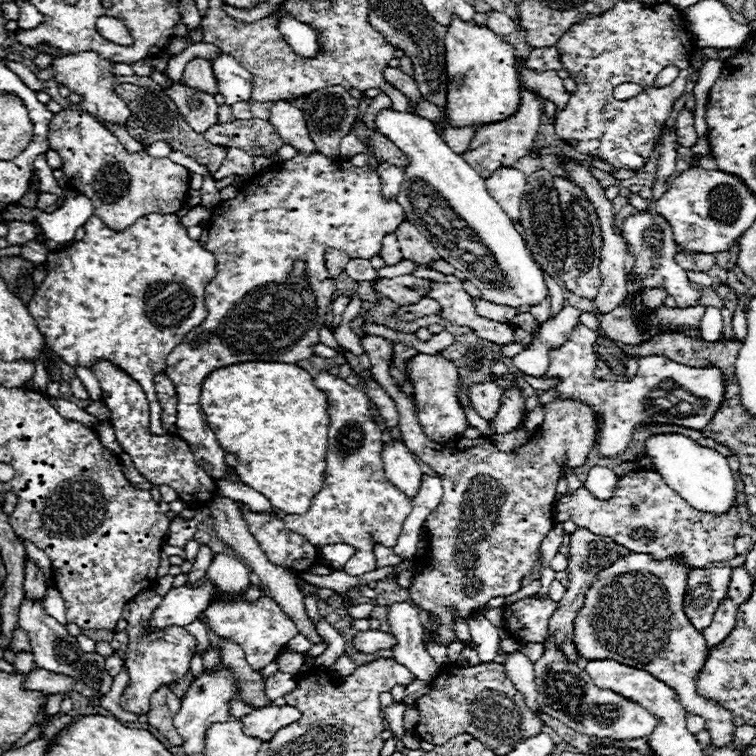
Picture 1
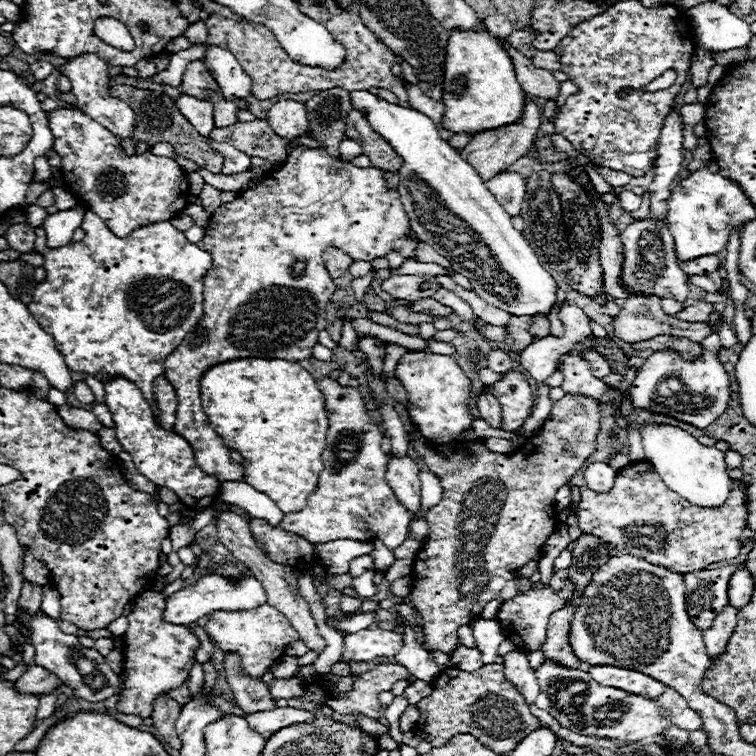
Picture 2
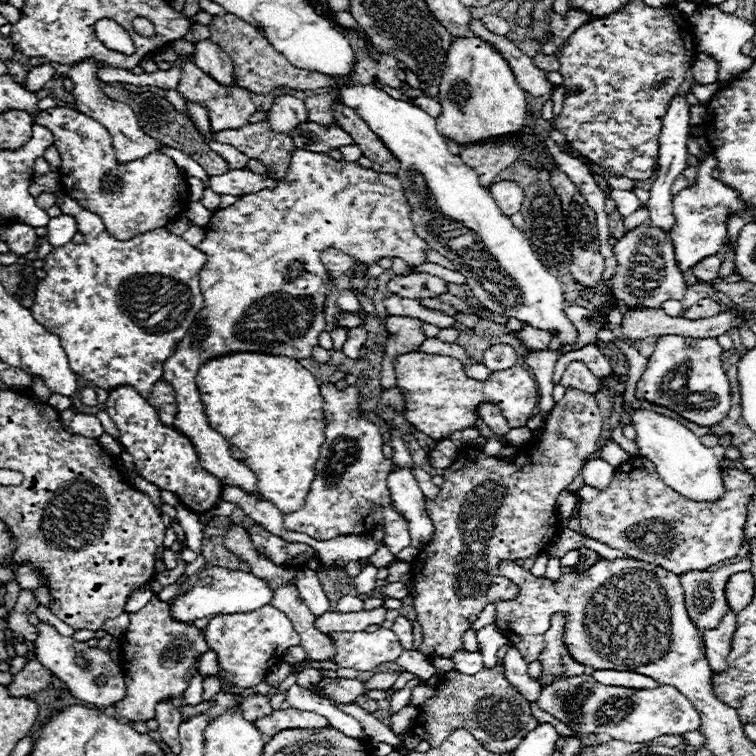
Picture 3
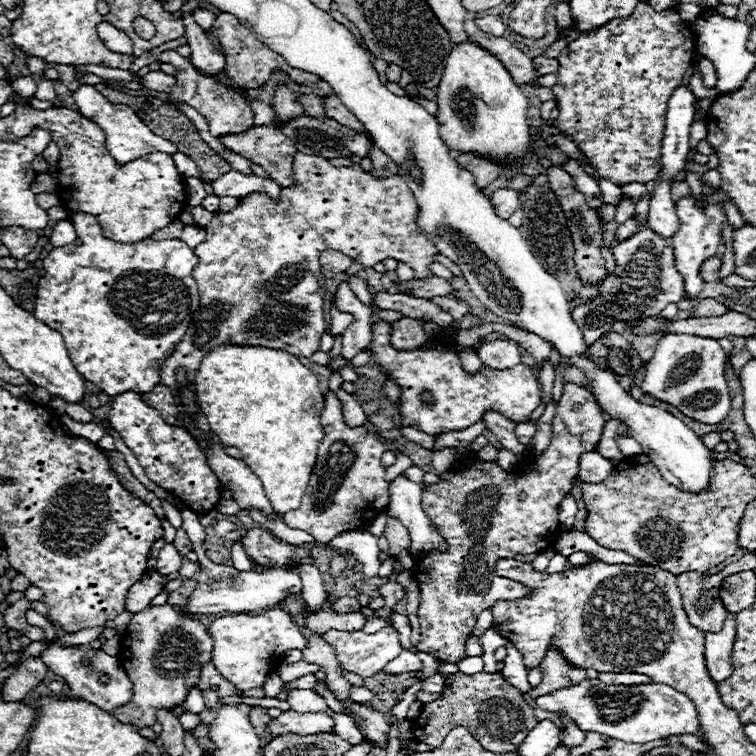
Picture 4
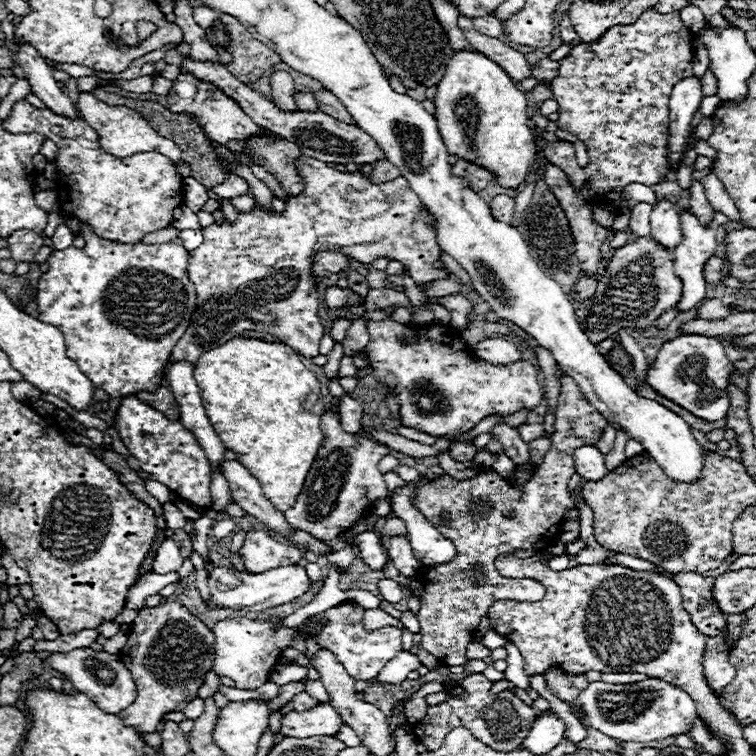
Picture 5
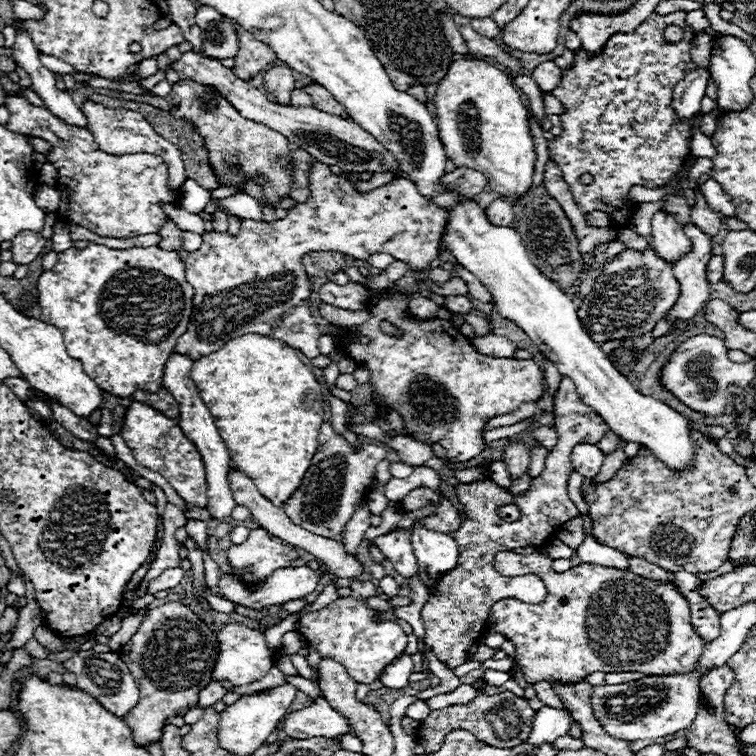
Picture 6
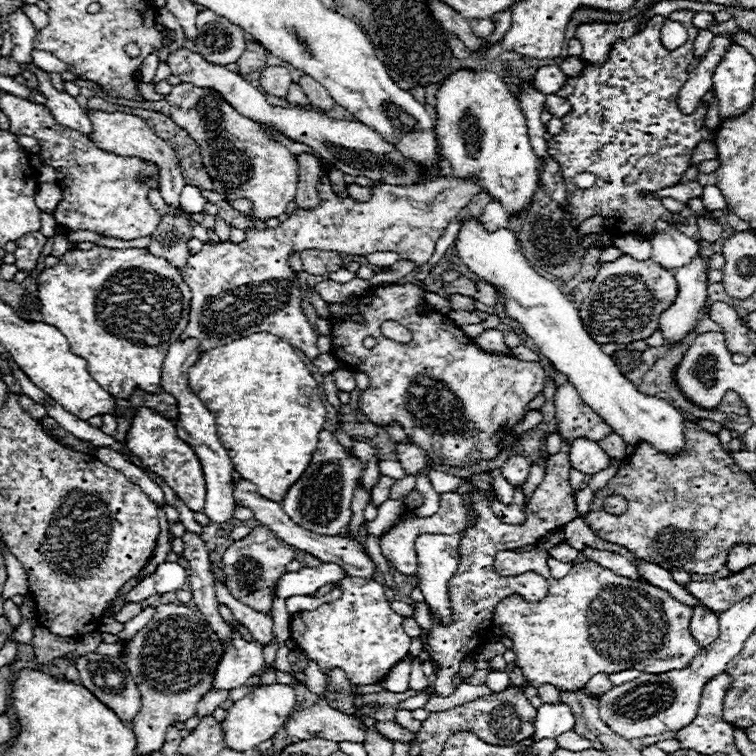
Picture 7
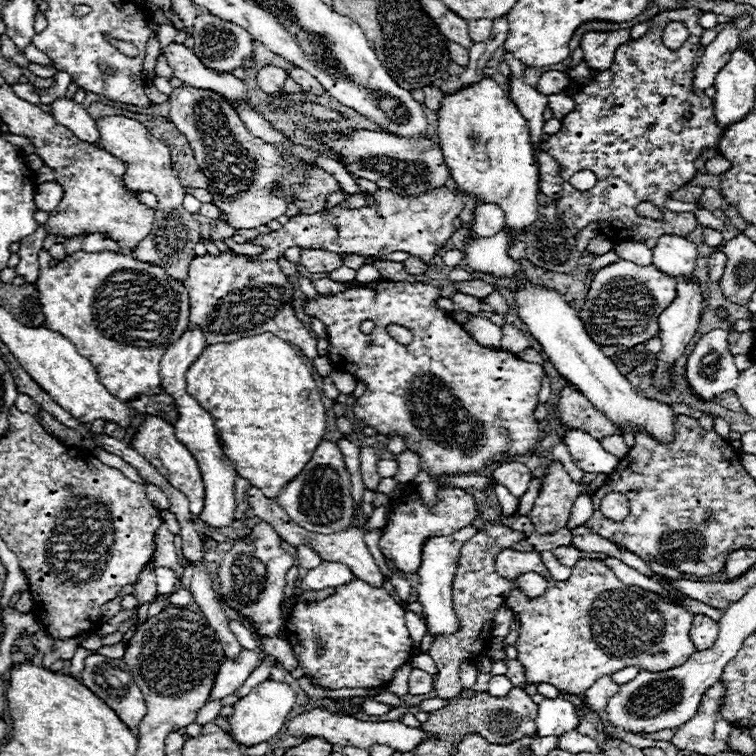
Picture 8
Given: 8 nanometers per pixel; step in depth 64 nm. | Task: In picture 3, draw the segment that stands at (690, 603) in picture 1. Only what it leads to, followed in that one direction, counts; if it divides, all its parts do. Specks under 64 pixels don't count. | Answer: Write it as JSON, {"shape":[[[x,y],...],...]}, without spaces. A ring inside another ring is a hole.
{"shape":[[[744,558],[716,572],[680,574],[680,586],[684,588],[684,602],[686,602],[688,616],[700,630],[718,628],[720,620],[730,610],[724,598],[724,584],[728,576],[750,570],[750,568],[752,568],[752,560]]]}

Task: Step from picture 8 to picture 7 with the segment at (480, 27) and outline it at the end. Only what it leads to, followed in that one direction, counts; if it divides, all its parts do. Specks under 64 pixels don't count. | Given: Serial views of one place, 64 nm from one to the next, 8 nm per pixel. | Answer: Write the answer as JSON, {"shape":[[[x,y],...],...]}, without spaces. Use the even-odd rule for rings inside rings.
{"shape":[[[474,18],[470,20],[470,28],[472,32],[478,36],[478,38],[486,38],[494,32],[494,22],[492,20],[480,20],[480,18]]]}

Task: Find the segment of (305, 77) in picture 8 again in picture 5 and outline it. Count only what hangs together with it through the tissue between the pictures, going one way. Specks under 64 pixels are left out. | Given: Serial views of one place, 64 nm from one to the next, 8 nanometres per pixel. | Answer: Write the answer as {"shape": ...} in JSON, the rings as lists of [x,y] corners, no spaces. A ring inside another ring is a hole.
{"shape":[[[316,90],[316,92],[312,92],[312,94],[314,94],[316,104],[318,104],[318,108],[320,108],[322,112],[326,112],[326,114],[330,114],[330,116],[336,116],[338,120],[344,120],[344,122],[348,122],[348,124],[354,124],[354,120],[352,120],[352,116],[348,114],[348,110],[340,104],[340,100],[338,100],[332,92],[328,92],[328,90]]]}

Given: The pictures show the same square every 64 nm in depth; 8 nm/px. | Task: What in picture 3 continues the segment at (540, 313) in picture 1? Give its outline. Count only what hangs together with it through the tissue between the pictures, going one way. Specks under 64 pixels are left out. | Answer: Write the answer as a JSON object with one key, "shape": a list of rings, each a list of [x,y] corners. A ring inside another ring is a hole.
{"shape":[[[522,328],[514,334],[514,338],[518,338],[526,346],[526,350],[532,350],[532,348],[544,350],[550,346],[550,340],[552,340],[552,336],[548,332],[540,332],[536,328]]]}

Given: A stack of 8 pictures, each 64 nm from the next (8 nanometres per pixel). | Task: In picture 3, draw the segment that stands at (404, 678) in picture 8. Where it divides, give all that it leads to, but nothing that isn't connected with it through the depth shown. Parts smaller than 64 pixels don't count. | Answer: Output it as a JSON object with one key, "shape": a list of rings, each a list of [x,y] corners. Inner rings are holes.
{"shape":[[[404,650],[394,662],[398,664],[398,668],[402,672],[412,672],[412,674],[420,676],[422,680],[428,680],[430,676],[436,674],[436,668],[432,668],[426,662],[426,656],[420,650]]]}

